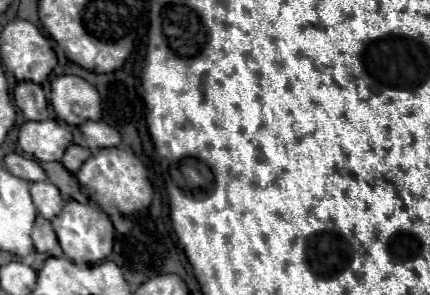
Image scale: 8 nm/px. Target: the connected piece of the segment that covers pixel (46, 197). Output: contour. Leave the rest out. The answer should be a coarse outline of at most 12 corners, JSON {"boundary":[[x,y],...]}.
{"boundary":[[33,182],[37,212],[55,218],[65,204],[51,182]]}

